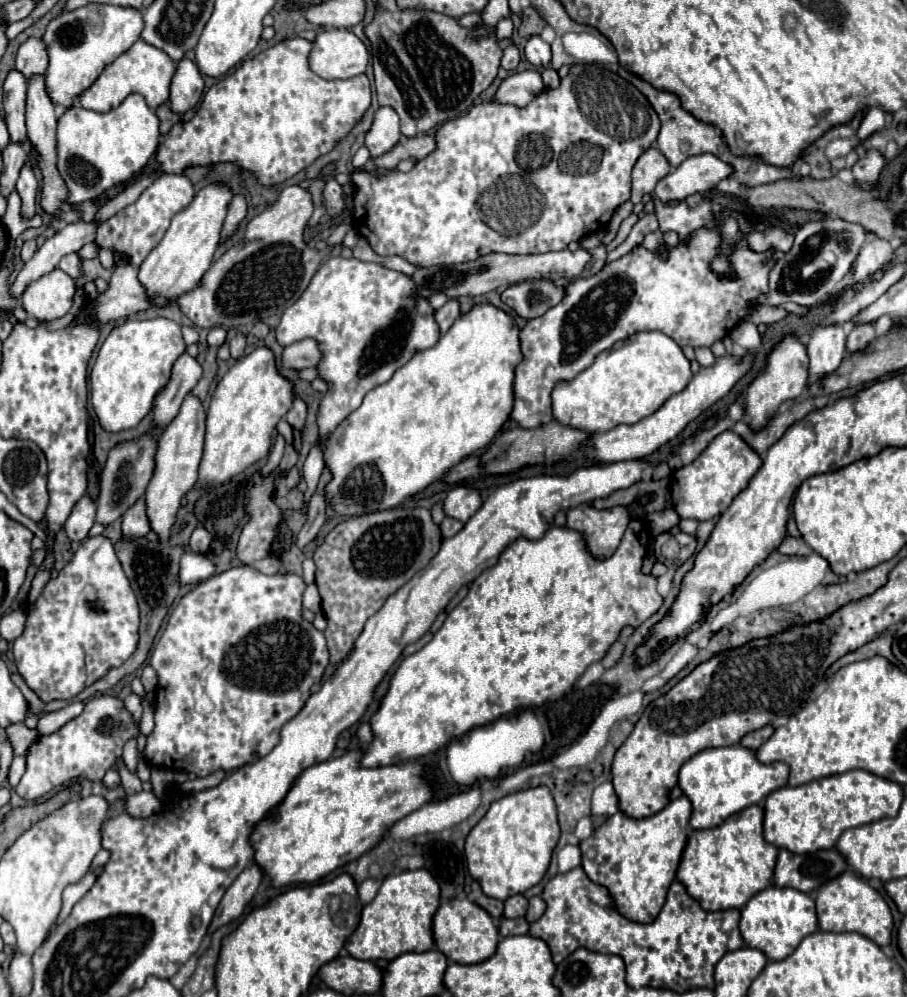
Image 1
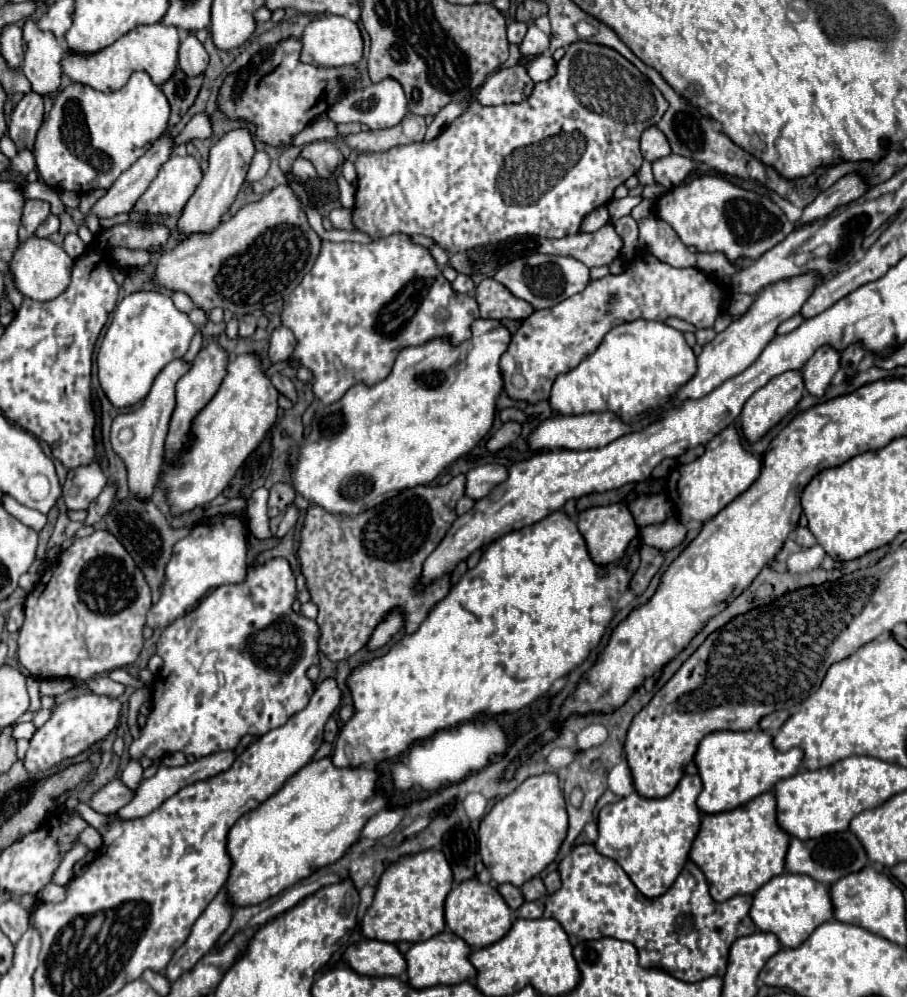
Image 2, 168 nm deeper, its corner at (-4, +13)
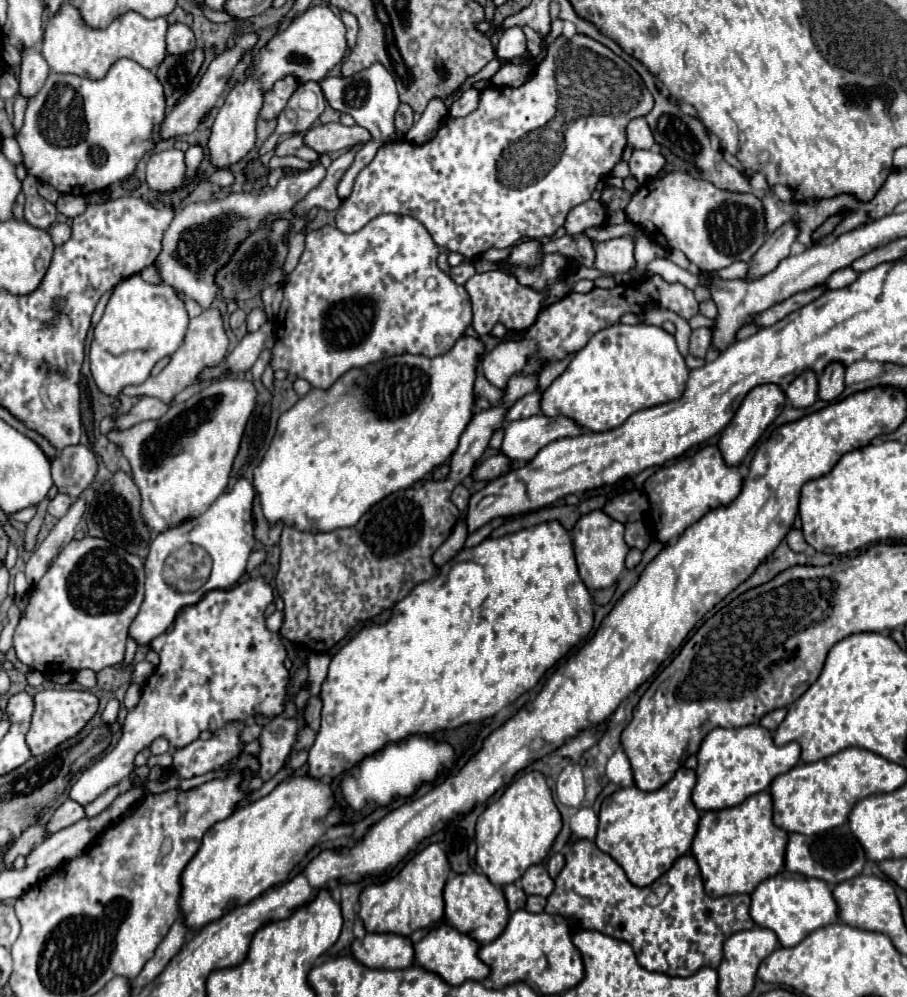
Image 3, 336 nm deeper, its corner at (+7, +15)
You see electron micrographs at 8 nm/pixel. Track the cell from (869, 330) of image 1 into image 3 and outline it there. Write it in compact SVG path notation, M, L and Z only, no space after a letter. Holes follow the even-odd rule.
M832 363L818 377L818 397L822 401L834 401L844 391L844 365Z

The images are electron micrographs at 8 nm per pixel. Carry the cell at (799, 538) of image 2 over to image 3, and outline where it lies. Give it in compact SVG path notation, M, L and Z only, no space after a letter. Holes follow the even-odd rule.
M792 529L792 531L786 535L786 541L788 541L788 545L790 545L790 549L792 549L794 553L802 553L802 551L808 547L808 543L804 541L804 535L802 535L800 529Z

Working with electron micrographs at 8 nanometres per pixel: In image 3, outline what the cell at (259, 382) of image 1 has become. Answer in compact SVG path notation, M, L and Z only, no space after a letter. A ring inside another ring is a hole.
M220 379L208 387L204 387L200 393L192 395L188 401L172 403L170 409L160 417L152 421L142 421L126 431L108 431L106 437L114 441L124 457L130 461L132 477L136 481L136 487L140 489L140 513L144 517L144 523L156 531L162 533L166 529L172 529L176 525L182 525L184 521L200 517L228 487L232 461L238 453L238 445L244 433L244 427L248 423L250 413L256 405L256 389L246 379Z

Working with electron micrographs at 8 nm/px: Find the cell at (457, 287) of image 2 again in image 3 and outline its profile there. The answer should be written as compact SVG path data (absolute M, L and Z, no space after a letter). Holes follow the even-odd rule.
M464 261L464 263L460 263L460 265L456 265L456 267L452 267L452 271L450 271L450 277L458 283L458 285L464 285L472 275L476 273L476 269L474 269L474 265L472 263L468 263L468 261Z

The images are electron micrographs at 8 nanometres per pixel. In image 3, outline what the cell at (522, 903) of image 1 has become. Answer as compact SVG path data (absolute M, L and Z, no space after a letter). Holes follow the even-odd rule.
M546 865L528 867L528 871L520 879L520 885L526 891L526 895L542 895L542 897L548 897L554 889L554 881L548 875Z

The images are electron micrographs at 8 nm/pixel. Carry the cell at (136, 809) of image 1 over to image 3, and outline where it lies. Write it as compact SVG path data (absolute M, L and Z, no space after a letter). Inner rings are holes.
M64 801L52 815L52 819L46 823L46 837L54 835L56 831L74 825L76 821L80 821L84 817L84 807L74 803L74 801Z

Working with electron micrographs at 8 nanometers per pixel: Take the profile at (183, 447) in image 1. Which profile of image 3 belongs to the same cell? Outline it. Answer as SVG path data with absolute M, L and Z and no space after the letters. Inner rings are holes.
M216 307L204 309L198 317L194 317L190 321L184 345L170 357L170 363L156 375L156 377L148 377L142 385L128 385L122 389L122 393L130 395L130 397L142 397L142 395L150 395L150 397L158 397L166 403L170 403L174 399L174 395L178 395L180 391L184 391L188 385L198 381L198 375L204 367L212 367L218 365L224 355L228 351L228 337L224 331L224 323L222 323L222 315Z

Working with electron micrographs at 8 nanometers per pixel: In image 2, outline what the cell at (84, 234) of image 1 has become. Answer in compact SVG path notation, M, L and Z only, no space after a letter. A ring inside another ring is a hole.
M171 137L157 139L147 153L137 159L137 163L127 169L111 187L109 191L91 207L91 215L103 219L113 217L119 213L129 213L135 201L145 193L149 183L155 179L159 167L169 159L173 153Z

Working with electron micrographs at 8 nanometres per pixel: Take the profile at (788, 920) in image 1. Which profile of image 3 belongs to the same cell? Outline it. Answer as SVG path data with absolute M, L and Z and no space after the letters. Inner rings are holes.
M782 871L756 887L752 893L750 915L760 927L772 929L778 935L782 947L788 947L798 945L804 937L808 937L808 933L812 933L812 929L820 929L832 921L838 921L838 905L826 881Z

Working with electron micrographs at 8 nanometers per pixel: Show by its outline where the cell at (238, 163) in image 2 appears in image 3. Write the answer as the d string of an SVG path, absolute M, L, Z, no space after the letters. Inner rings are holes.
M326 5L308 7L304 13L296 15L292 23L276 33L262 49L252 57L252 65L246 69L246 79L232 85L232 89L224 97L224 105L220 107L216 121L212 125L212 135L208 141L208 149L212 155L212 163L220 169L230 167L240 161L256 143L256 121L262 109L262 97L272 85L288 75L296 77L296 81L322 81L326 73L344 59L346 55L346 27L342 19Z

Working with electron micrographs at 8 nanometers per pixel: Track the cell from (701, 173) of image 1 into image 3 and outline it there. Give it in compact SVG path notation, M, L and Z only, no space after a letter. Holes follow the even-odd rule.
M634 151L630 161L630 175L644 185L646 181L652 181L652 177L656 177L660 173L660 169L664 167L664 157L660 153L654 151Z

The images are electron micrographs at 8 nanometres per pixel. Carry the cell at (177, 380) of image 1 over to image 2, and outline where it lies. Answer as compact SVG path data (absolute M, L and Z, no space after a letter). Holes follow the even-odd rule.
M183 357L173 359L153 381L153 387L149 395L145 397L143 405L131 413L117 415L111 427L111 445L115 453L125 461L127 473L129 473L129 491L131 495L139 495L139 499L151 499L155 485L159 483L159 475L165 463L165 437L171 413L175 409L175 383L187 373L187 367L191 367L191 361L185 361ZM129 429L133 435L127 441L119 439L119 431Z

